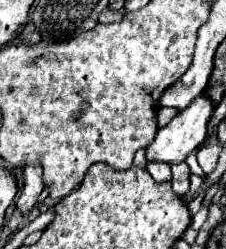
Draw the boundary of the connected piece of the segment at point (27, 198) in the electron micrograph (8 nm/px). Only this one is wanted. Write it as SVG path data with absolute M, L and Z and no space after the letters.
M38 162L26 166L24 168L24 188L22 188L22 194L20 194L18 202L16 202L16 206L26 214L28 210L32 210L32 206L36 204L42 190L44 190L42 166Z

